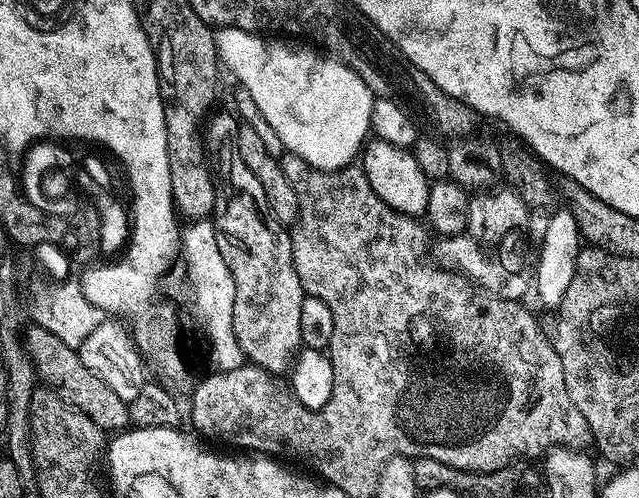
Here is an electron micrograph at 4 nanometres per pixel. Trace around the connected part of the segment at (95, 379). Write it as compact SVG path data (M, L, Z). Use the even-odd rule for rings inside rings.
M31 324L24 333L25 353L29 361L34 365L34 372L37 380L45 388L54 390L59 397L64 398L68 404L79 409L84 415L92 419L103 431L122 431L130 425L130 406L100 375L88 371L80 359L77 348L69 346L63 340L58 339L51 331L46 331L44 327Z

